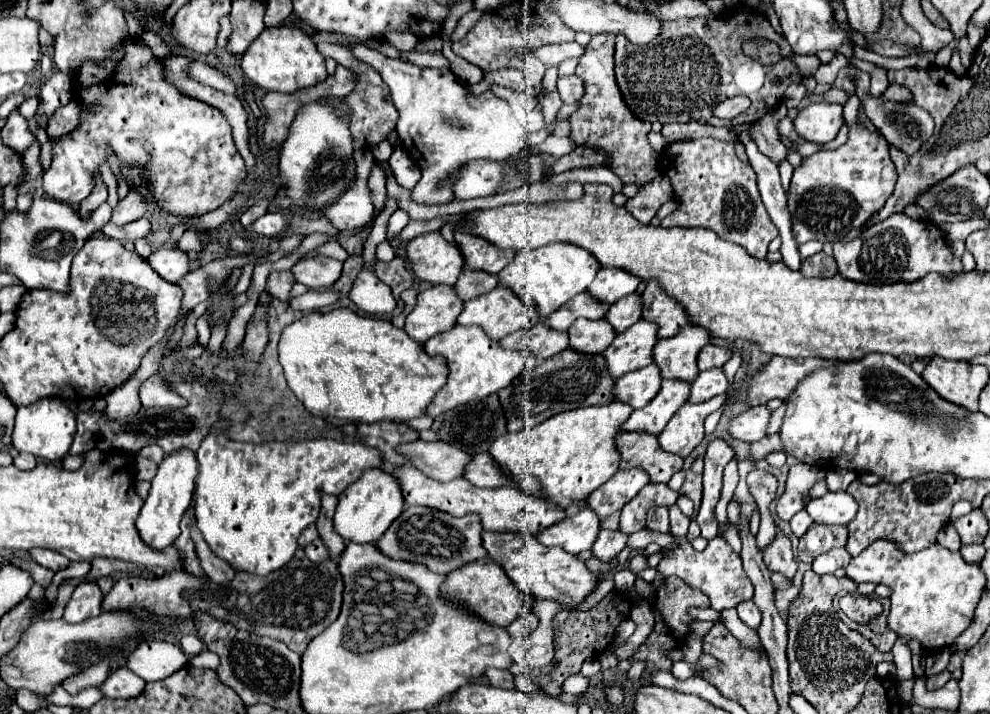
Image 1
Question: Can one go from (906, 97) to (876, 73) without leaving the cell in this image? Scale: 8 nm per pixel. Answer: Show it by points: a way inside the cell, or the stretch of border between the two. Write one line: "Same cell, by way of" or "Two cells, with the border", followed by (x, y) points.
Two cells, with the border (880, 97), (890, 85)

